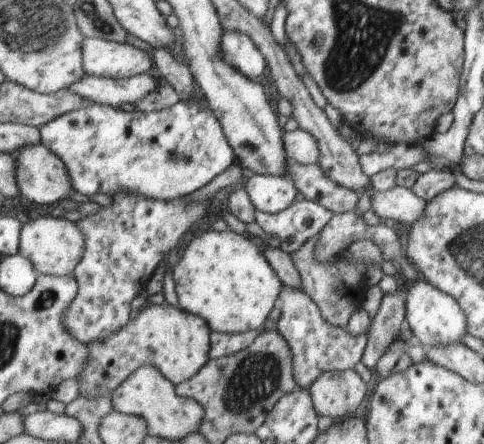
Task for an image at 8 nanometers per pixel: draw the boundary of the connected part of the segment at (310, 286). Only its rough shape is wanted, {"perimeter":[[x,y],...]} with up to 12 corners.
{"perimeter":[[318,234],[291,259],[324,321],[344,329],[364,299],[366,265],[382,265],[371,241],[315,258]]}

